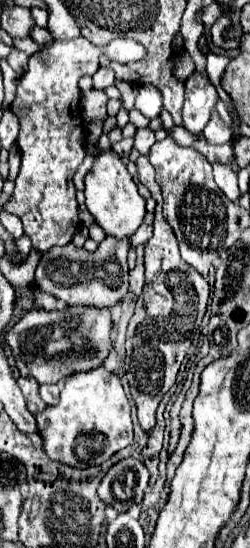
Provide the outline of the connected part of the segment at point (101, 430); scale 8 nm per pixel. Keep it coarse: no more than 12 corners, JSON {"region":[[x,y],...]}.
{"region":[[104,366],[68,376],[36,422],[78,468],[132,442],[130,402]]}

